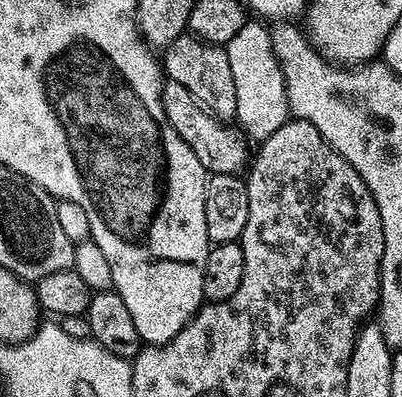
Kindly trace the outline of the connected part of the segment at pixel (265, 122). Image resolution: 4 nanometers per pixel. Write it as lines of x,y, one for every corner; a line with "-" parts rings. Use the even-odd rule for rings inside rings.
246,22
230,38
226,51
230,58
230,75
234,78
235,123
249,141
259,142
270,138
270,134
289,119
290,113
288,96
284,93
284,76
276,55
272,53
271,33
263,23
255,23

